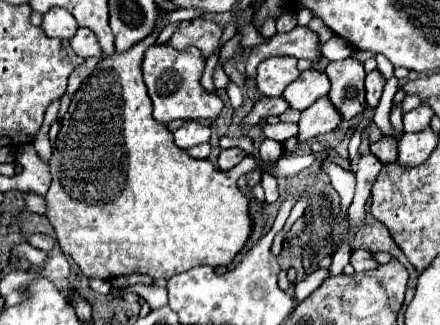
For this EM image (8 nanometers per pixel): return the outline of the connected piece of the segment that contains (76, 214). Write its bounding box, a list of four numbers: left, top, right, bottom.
[45,26,264,280]

